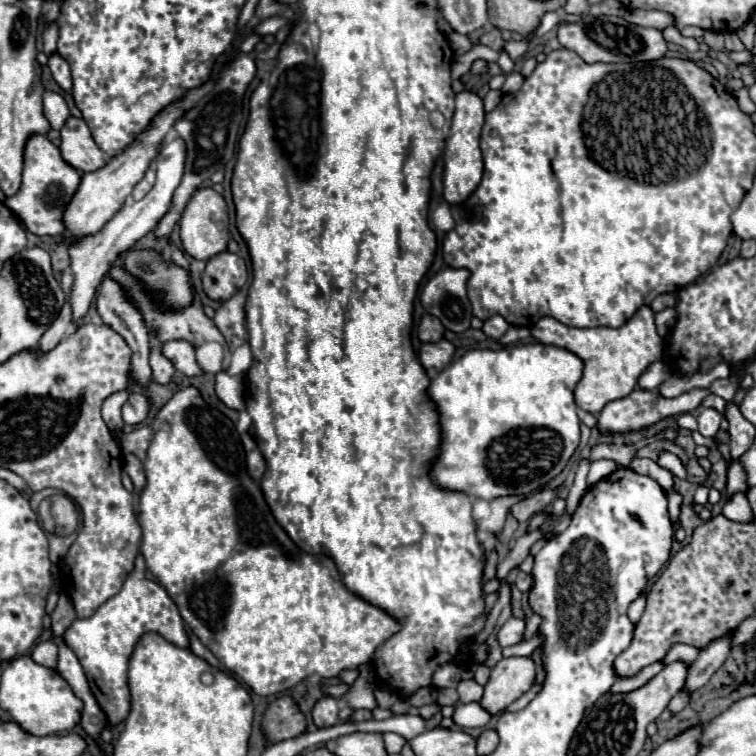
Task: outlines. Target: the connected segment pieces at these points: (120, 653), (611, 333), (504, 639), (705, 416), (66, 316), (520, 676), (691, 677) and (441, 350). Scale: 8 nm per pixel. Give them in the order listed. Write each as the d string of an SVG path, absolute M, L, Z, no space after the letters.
M137 554L135 568L129 572L121 592L109 598L93 616L81 618L81 620L77 618L63 634L63 642L79 658L87 674L87 680L95 692L93 696L97 698L99 706L107 714L109 724L121 722L129 714L127 666L129 666L129 656L133 652L135 642L145 632L157 632L165 640L181 648L189 646L187 632L183 628L183 618L179 616L175 602L169 598L163 586L159 586L155 580L147 580L145 558Z
M643 306L625 326L621 328L571 328L555 318L541 318L533 328L531 334L543 342L571 350L577 354L585 368L583 378L575 388L575 402L585 412L599 414L601 408L617 398L625 398L637 386L639 376L653 364L661 360L663 354L663 340L655 328L655 314L649 306Z
M509 618L497 632L499 646L503 648L503 646L513 646L513 644L521 642L523 630L525 630L525 622L521 618Z
M703 408L699 412L697 420L699 420L699 432L703 436L711 436L713 438L719 432L719 424L721 424L723 416L717 414L717 410L713 410L713 408Z
M67 298L67 302L65 302L65 306L61 308L57 320L55 320L53 326L43 334L43 338L41 338L41 342L39 342L37 348L41 348L41 350L51 350L53 346L57 346L57 342L61 342L63 336L65 336L65 334L69 332L69 328L71 328L71 316L73 316L71 298Z
M503 658L493 666L479 704L491 716L499 716L513 700L533 686L533 678L535 664L531 658Z
M729 636L719 638L717 642L711 642L705 650L701 650L699 658L689 666L689 672L685 678L685 692L693 694L701 686L705 686L709 678L715 674L715 670L725 662L729 652L731 652Z
M449 340L433 342L433 344L423 344L419 350L419 360L423 368L435 368L443 370L455 356L455 346Z

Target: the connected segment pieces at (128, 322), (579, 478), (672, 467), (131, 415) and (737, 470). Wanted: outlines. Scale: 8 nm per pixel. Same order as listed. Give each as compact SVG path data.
M105 276L99 290L97 290L97 302L95 302L97 310L99 310L99 316L103 318L105 324L113 326L125 340L127 344L131 346L133 350L133 378L139 382L139 384L145 384L145 372L143 372L143 362L149 362L149 330L145 326L145 320L143 320L143 314L141 310L137 308L137 304L127 296L127 292L123 290L123 286L119 282L115 282L113 278Z
M583 460L583 462L579 464L577 474L575 474L573 488L569 490L569 496L567 496L567 508L565 508L565 512L561 514L561 518L563 518L563 516L567 516L567 514L571 514L571 512L573 512L573 510L579 506L581 498L585 496L585 492L587 492L587 484L585 484L587 472L589 472L589 462L587 462L587 460Z
M667 450L659 452L657 464L659 464L661 468L665 468L665 470L673 472L673 474L675 474L677 478L685 478L685 476L687 476L687 472L685 472L685 466L683 466L683 462L681 462L681 460L679 460L679 456L675 456L673 452L667 452Z
M131 392L129 400L123 406L123 420L125 424L141 424L151 410L151 398L143 392Z
M731 458L729 470L727 470L727 496L735 494L735 492L745 492L747 488L749 488L749 484L747 484L745 466L737 458Z

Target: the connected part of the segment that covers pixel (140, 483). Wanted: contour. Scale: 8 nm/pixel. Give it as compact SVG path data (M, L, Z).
M127 454L127 456L125 456L125 466L123 466L123 470L125 470L125 472L129 474L129 478L133 480L133 486L135 486L133 494L139 496L141 490L143 490L143 486L145 486L145 470L143 470L143 466L141 466L141 460L139 460L137 456L133 456L133 454Z

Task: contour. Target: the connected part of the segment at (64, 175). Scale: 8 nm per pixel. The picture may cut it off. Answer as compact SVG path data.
M33 134L25 144L25 160L23 160L23 186L19 192L5 200L6 206L27 226L29 232L37 236L59 234L63 232L61 214L71 196L75 194L81 174L73 170L67 162L63 162L59 148L51 144L43 134Z

